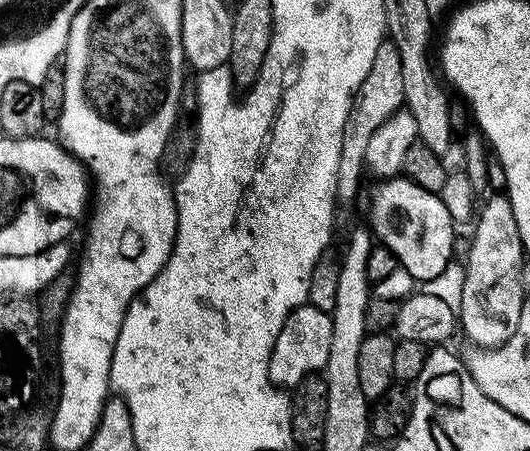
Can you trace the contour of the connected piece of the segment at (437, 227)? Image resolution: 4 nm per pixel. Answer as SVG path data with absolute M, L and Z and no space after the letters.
M404 176L386 178L376 185L377 191L369 202L368 223L376 241L391 248L399 265L407 268L418 283L424 284L439 276L439 272L443 272L455 258L455 223L447 208L443 208L441 195L419 188L419 184Z

